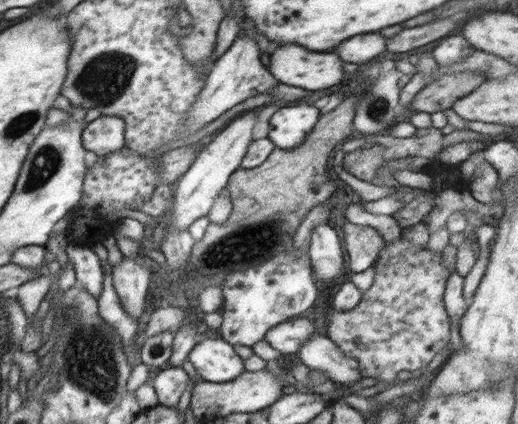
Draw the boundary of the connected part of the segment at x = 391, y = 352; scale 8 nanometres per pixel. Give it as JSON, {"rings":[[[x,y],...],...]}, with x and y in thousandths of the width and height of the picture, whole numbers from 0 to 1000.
{"rings":[[[790,542],[780,545],[780,550],[770,559],[768,568],[757,573],[757,578],[743,578],[743,583],[734,592],[732,611],[718,627],[724,632],[724,656],[722,667],[714,675],[712,684],[701,691],[699,708],[687,726],[672,731],[672,736],[653,736],[653,731],[637,731],[629,743],[629,769],[633,771],[633,795],[637,795],[647,811],[664,830],[668,842],[680,842],[693,854],[693,870],[699,875],[697,892],[732,892],[732,903],[741,910],[745,901],[759,901],[759,906],[772,906],[774,901],[764,901],[764,884],[776,873],[817,873],[826,868],[842,837],[851,833],[857,821],[865,814],[869,802],[869,759],[867,748],[859,726],[857,693],[863,663],[873,639],[861,632],[853,620],[851,599],[834,597],[826,583],[813,583],[811,578],[801,578],[792,573]]]}

